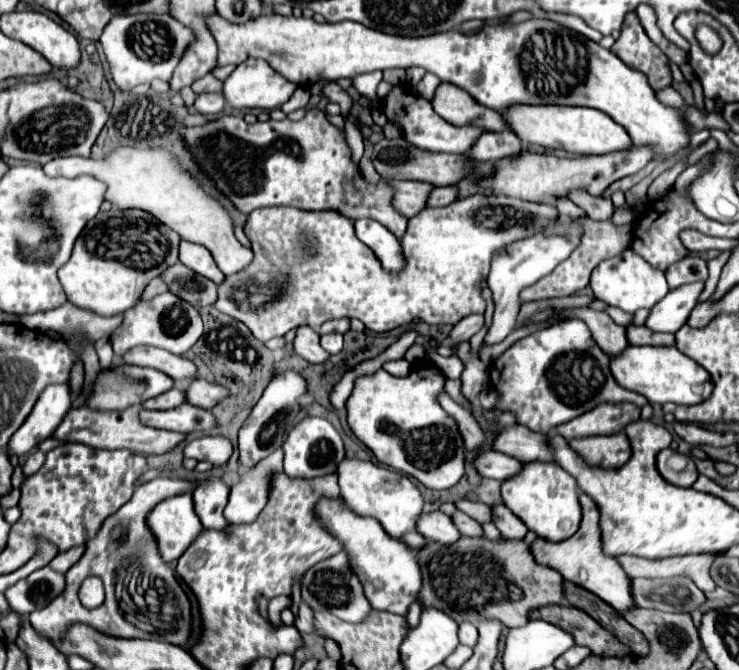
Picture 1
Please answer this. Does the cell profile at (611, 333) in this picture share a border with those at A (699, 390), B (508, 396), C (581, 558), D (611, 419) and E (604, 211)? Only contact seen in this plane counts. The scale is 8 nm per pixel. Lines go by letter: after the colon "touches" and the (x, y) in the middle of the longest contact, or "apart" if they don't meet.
A: touches (620, 351)
B: touches (589, 331)
C: apart
D: apart
E: apart

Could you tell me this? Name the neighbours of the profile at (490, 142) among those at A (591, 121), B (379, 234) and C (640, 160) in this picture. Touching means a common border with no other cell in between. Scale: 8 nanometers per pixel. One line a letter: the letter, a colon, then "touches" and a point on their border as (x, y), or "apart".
A: touches (517, 136)
B: apart
C: touches (510, 158)

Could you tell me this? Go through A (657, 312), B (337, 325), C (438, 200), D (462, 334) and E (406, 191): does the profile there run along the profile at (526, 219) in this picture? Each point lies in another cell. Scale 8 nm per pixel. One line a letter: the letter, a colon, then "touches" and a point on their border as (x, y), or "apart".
A: apart
B: touches (330, 320)
C: touches (441, 206)
D: touches (467, 316)
E: touches (417, 212)

